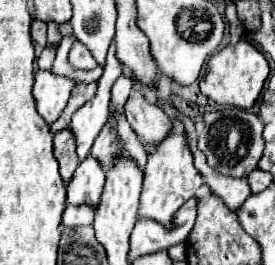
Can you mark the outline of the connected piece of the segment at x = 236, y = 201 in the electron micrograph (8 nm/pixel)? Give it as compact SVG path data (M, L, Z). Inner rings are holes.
M163 100L167 104L167 108L171 108L171 112L175 112L177 118L183 120L185 124L185 132L187 132L187 138L189 138L189 144L191 144L191 152L195 156L195 168L201 172L201 176L205 178L205 186L209 186L215 194L219 194L225 204L231 208L231 210L239 210L245 200L251 196L251 188L249 188L249 182L245 178L231 178L231 176L223 176L215 170L211 170L211 166L207 164L203 152L199 152L197 148L197 136L195 136L195 128L193 128L193 120L191 118L185 118L183 114L179 114L169 100Z

